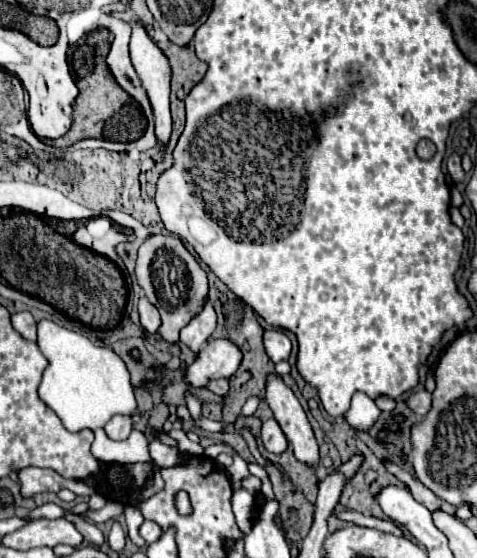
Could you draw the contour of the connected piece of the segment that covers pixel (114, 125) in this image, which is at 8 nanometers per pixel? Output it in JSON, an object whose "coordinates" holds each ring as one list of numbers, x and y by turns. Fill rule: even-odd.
{"coordinates":[[105,29,91,31,81,47,77,49,77,61,73,61,73,73,77,79,79,97,73,103,73,127,67,135,55,139,55,147,69,147,81,139,111,139,111,141,135,141,147,129,147,117,139,109,139,105,115,83,113,75,105,65,105,53,109,51,109,41]]}

